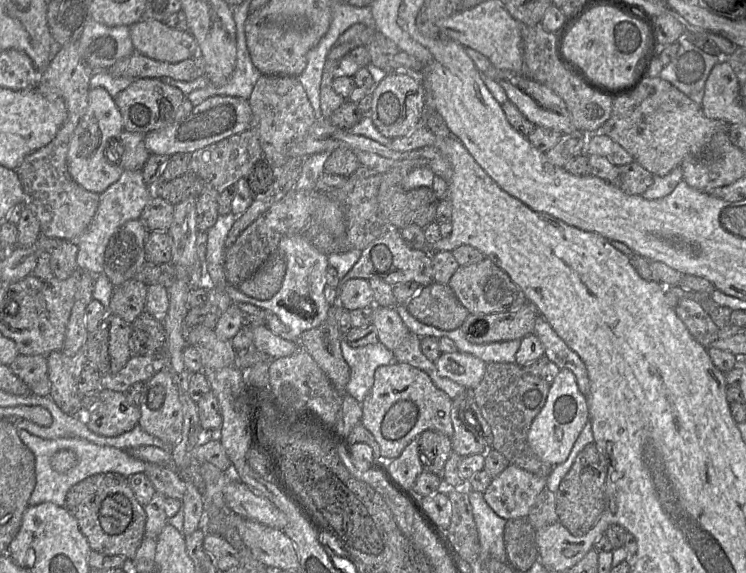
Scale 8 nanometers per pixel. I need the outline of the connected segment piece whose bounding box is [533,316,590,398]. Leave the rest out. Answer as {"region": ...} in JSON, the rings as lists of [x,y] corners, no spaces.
{"region":[[[542,316],[536,319],[533,334],[543,344],[544,356],[559,369],[570,370],[576,378],[580,392],[587,398],[590,382],[586,366],[578,354],[569,348]]]}

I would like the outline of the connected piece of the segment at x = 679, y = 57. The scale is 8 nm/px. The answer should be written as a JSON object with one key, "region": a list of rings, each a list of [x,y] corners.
{"region":[[[686,32],[678,39],[678,43],[675,57],[662,68],[659,78],[670,82],[701,106],[707,78],[712,68],[721,61],[721,57],[696,46]]]}

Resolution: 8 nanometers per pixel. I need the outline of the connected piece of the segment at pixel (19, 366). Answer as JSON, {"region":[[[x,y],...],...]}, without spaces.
{"region":[[[19,354],[9,367],[29,387],[30,394],[49,396],[50,380],[47,356]]]}

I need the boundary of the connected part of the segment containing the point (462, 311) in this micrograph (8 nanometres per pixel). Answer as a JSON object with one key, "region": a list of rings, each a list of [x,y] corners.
{"region":[[[432,282],[423,286],[405,304],[419,322],[440,330],[455,330],[470,314],[448,285]]]}

